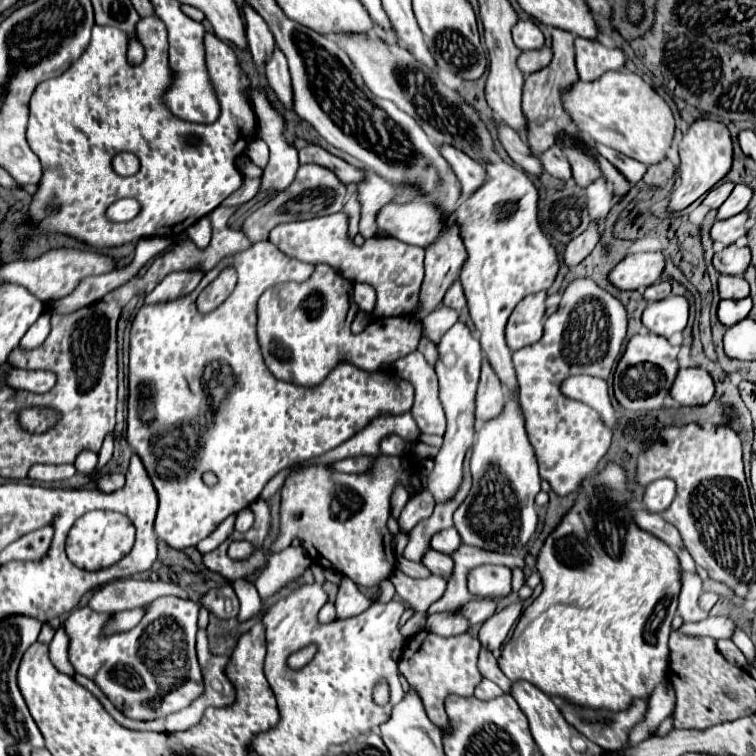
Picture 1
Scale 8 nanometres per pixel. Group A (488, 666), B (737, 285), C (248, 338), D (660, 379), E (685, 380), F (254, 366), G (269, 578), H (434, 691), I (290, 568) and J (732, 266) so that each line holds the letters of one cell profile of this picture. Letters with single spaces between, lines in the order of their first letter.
A
B
C F
D
E
G I
H
J

